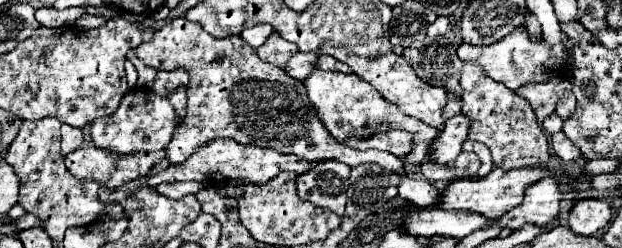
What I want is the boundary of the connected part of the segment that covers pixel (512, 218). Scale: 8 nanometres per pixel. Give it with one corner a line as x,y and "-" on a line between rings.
541,178
535,184
527,186
525,198
519,206
499,218
499,226
507,226
517,230
525,222
537,222
537,226
545,226
551,218
559,216
561,192
555,178

